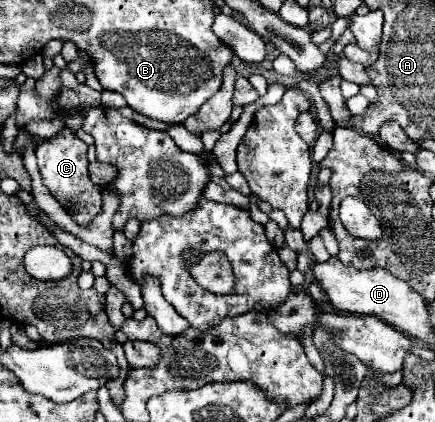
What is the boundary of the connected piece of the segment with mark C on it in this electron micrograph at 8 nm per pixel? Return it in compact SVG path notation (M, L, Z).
M65 129L53 139L39 141L37 149L37 161L43 185L49 189L49 193L65 207L65 211L73 217L77 225L89 227L95 215L101 213L101 187L93 185L87 173L87 145L75 137L73 131Z

